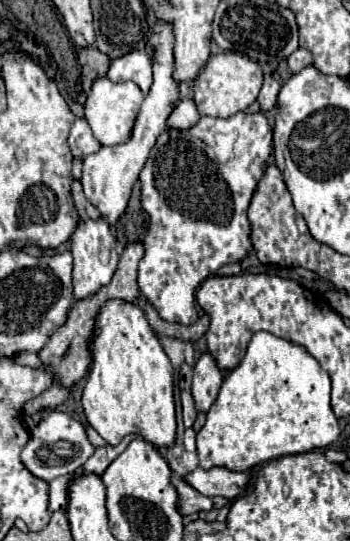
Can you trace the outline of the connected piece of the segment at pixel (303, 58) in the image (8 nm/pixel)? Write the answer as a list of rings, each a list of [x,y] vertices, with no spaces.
[[[297,49],[295,53],[291,53],[287,63],[289,63],[291,73],[299,73],[301,69],[305,69],[305,67],[309,67],[313,63],[313,55],[307,49]]]

